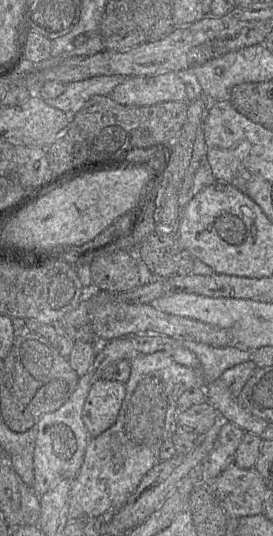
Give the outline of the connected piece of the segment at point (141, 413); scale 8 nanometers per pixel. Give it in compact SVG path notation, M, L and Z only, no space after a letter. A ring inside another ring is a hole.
M176 339L182 346L193 352L200 361L200 371L176 362L167 352L157 351L151 354L137 354L131 360L131 373L125 383L126 394L115 423L96 437L91 437L78 474L70 480L69 520L75 518L97 518L113 515L127 502L137 489L143 477L160 461L159 452L163 442L171 438L178 414L178 399L181 394L194 387L204 388L218 379L224 371L252 359L249 349L238 345L214 347L189 339Z

